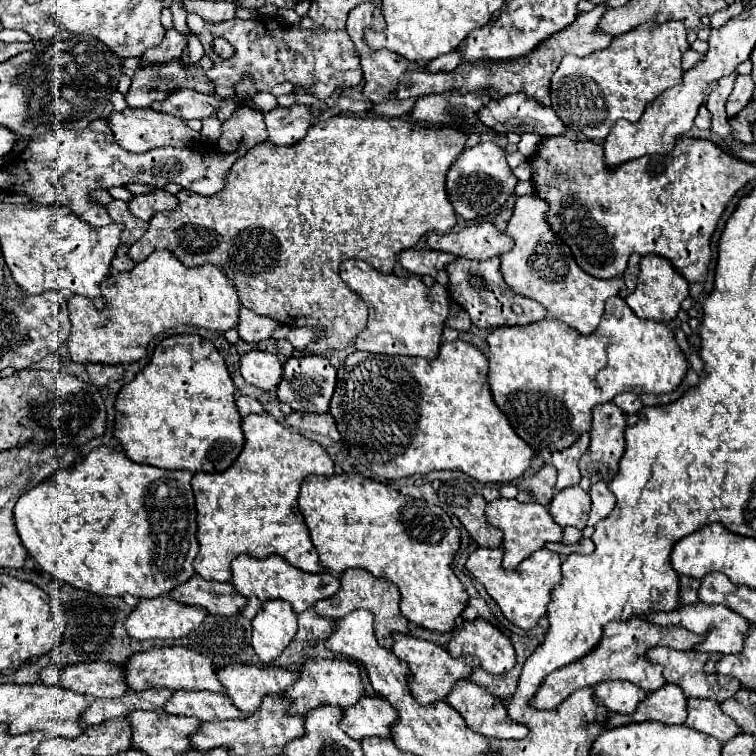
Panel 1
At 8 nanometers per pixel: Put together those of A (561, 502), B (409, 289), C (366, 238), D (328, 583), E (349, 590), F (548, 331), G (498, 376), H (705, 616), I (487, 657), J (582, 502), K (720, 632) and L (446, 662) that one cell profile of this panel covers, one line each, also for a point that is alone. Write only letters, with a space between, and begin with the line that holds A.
A J
B
C
D
E
F G
H K
I
L

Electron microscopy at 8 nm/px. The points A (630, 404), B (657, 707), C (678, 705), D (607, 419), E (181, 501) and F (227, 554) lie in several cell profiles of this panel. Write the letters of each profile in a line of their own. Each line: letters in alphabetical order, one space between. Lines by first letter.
A
B C
D
E
F

